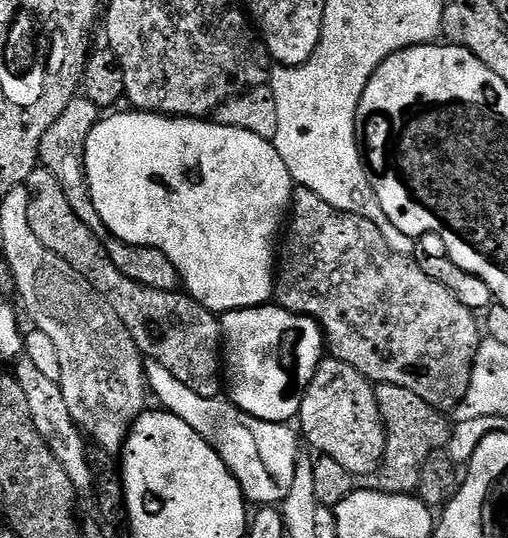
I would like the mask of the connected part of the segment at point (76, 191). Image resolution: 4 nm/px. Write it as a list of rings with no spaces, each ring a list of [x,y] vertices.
[[[86,96],[74,98],[67,104],[59,120],[55,120],[51,128],[47,128],[47,136],[43,136],[41,141],[40,165],[57,177],[59,184],[65,189],[71,208],[79,216],[79,220],[83,220],[83,224],[87,224],[87,228],[91,228],[94,236],[105,245],[111,264],[115,264],[115,268],[119,268],[123,276],[147,288],[176,291],[182,285],[181,274],[162,250],[157,249],[156,246],[132,246],[119,240],[103,224],[99,212],[95,212],[89,192],[89,177],[85,174],[85,145],[87,136],[91,136],[91,128],[95,128],[97,121],[99,121],[97,105]]]

